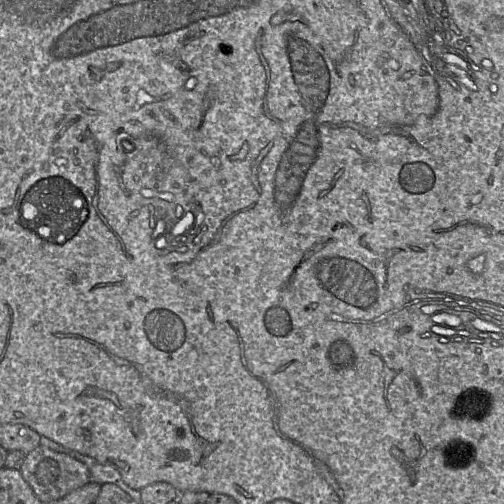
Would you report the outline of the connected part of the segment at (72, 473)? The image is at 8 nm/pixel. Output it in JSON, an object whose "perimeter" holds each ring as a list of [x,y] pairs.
{"perimeter":[[[42,445],[25,456],[19,471],[42,503],[58,500],[90,481],[90,472],[85,464]]]}

